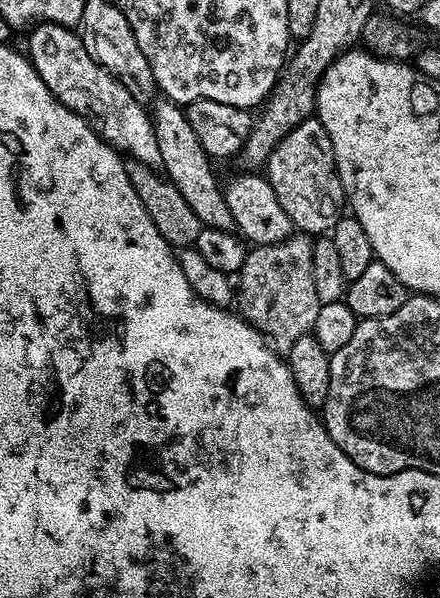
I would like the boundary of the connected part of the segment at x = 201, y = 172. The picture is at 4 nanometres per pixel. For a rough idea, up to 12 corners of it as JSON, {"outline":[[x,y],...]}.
{"outline":[[160,98],[150,113],[159,167],[203,227],[232,232],[213,157],[187,111]]}

